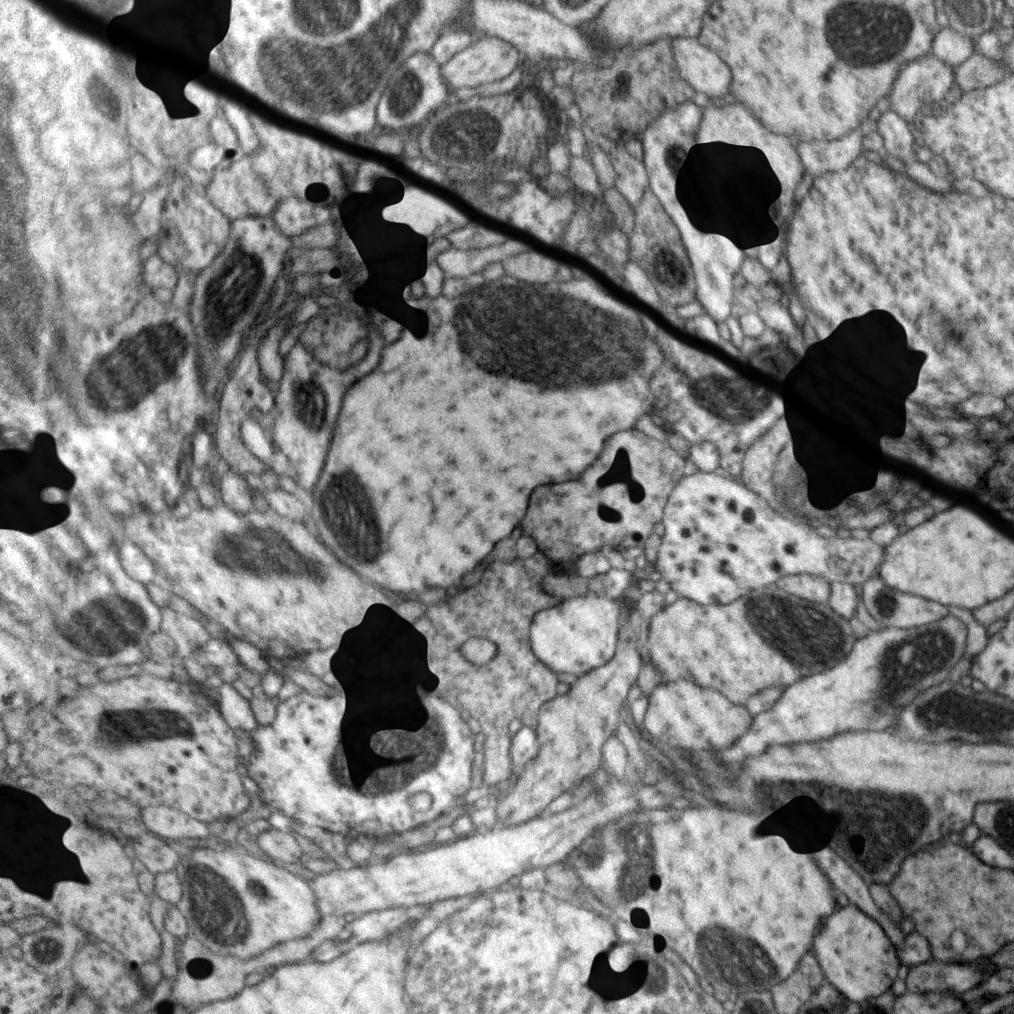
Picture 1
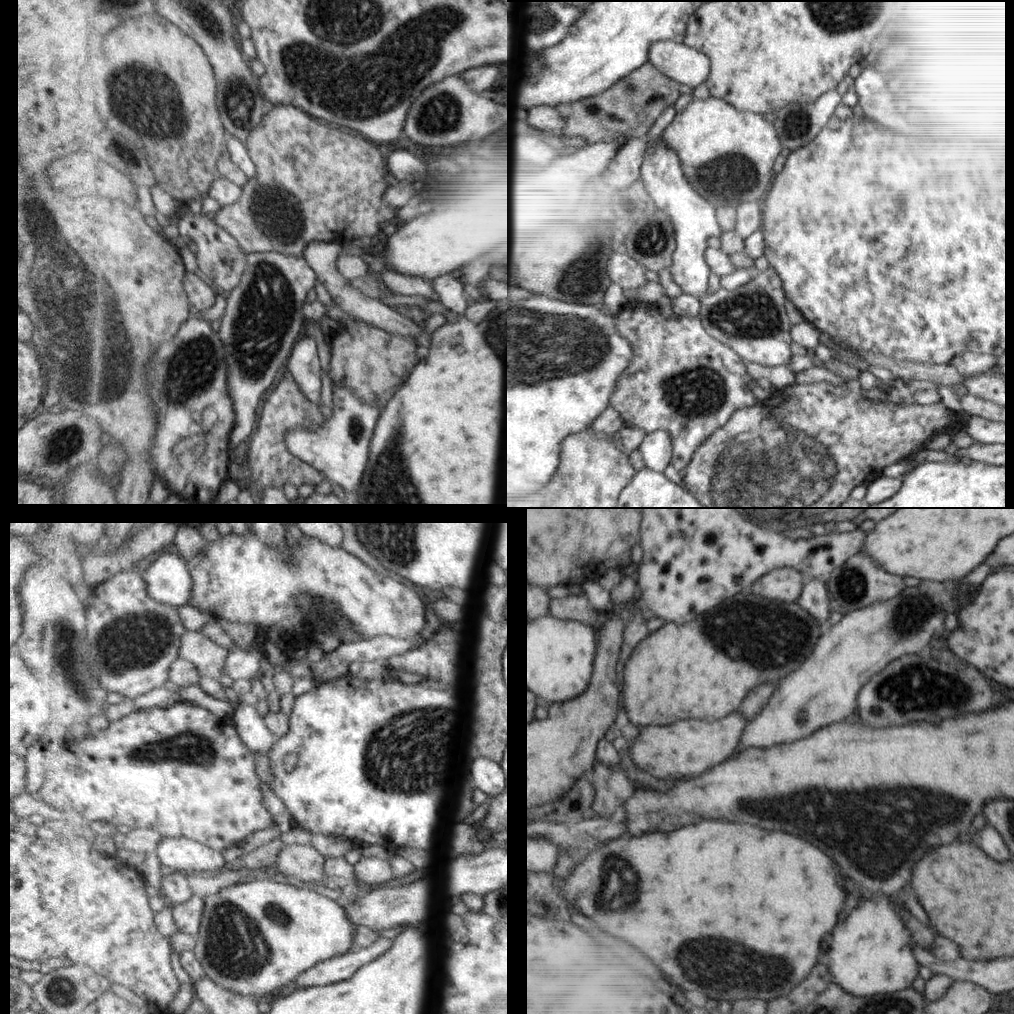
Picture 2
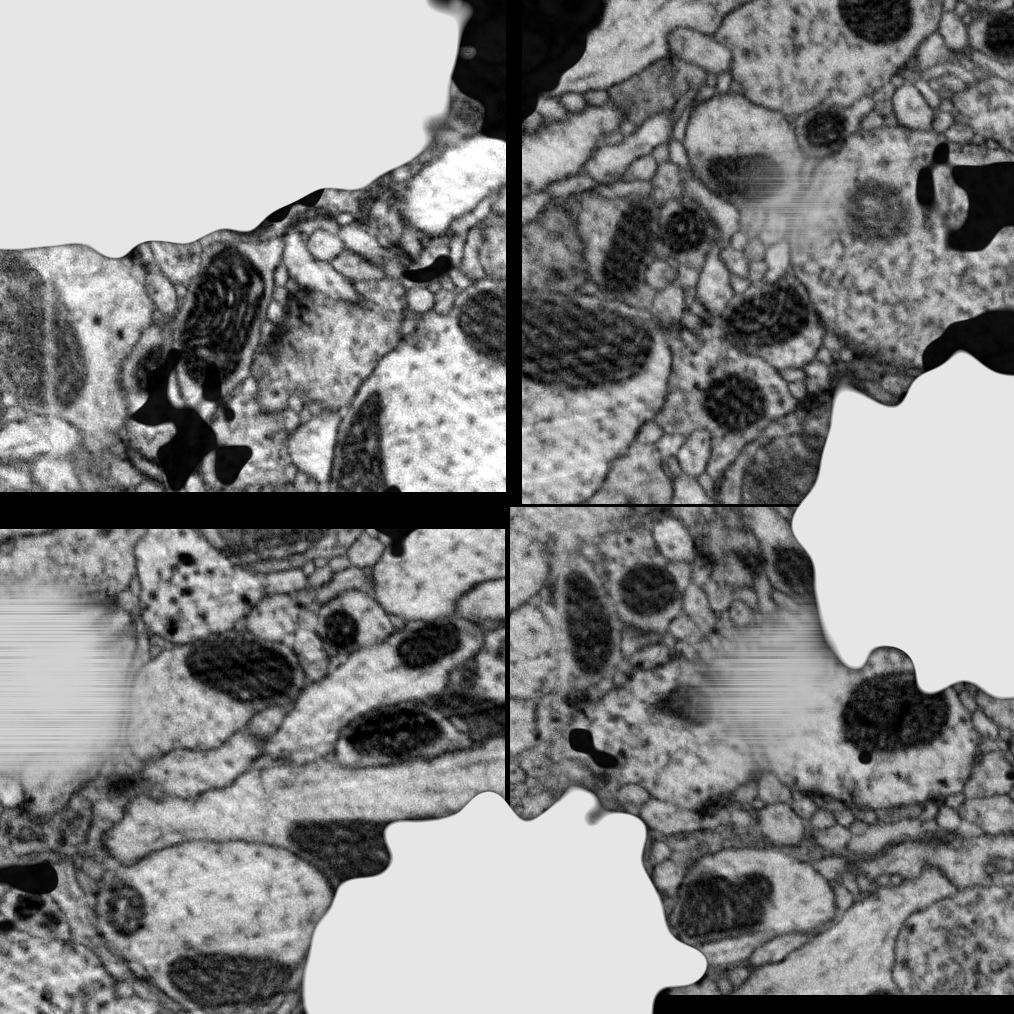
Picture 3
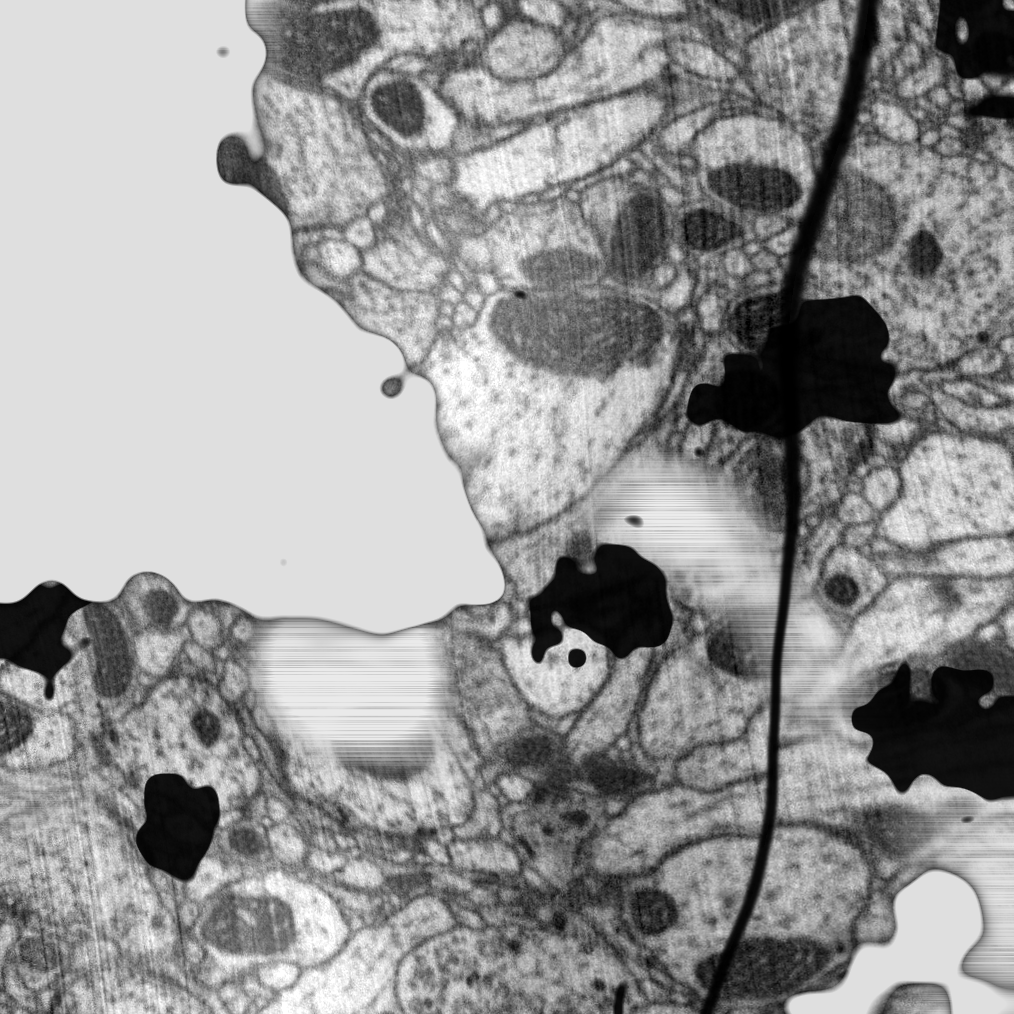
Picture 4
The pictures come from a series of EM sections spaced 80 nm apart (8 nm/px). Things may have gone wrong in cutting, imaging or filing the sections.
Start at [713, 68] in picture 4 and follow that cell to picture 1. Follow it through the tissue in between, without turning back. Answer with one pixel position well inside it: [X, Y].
[701, 67]

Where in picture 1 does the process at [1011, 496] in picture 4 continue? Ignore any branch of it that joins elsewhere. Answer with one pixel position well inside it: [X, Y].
[985, 545]

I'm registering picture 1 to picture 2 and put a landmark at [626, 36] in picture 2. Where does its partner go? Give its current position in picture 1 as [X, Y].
[635, 18]

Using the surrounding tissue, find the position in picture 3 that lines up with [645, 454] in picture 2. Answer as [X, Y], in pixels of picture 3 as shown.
[683, 464]

